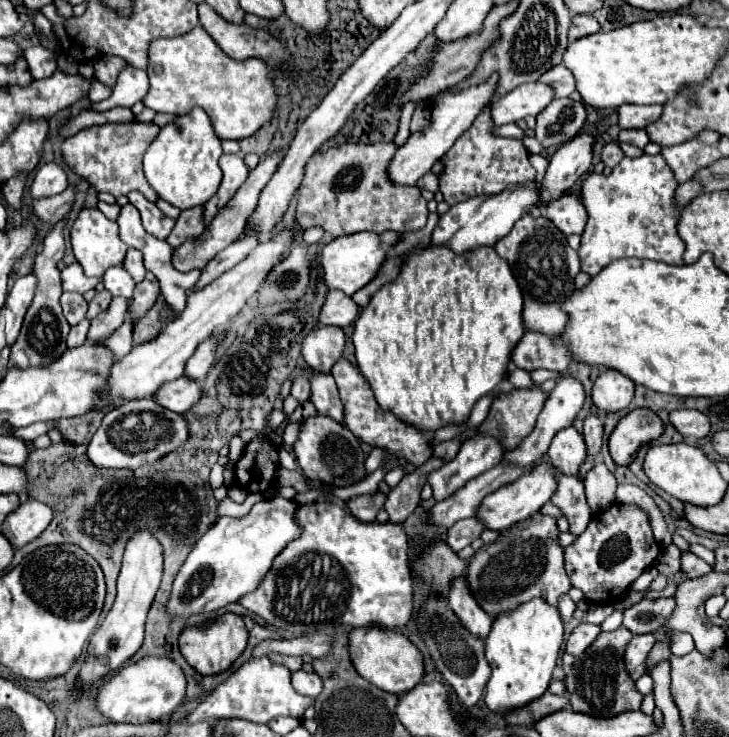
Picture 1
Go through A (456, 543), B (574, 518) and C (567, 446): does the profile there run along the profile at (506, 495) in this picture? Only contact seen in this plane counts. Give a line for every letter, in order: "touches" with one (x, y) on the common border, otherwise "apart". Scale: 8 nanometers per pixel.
A: touches (480, 522)
B: touches (555, 487)
C: touches (552, 467)

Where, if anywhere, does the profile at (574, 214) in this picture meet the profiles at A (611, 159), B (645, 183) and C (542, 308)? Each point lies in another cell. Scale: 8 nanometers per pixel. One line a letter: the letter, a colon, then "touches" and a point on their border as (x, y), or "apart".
A: apart
B: touches (586, 213)
C: touches (555, 225)

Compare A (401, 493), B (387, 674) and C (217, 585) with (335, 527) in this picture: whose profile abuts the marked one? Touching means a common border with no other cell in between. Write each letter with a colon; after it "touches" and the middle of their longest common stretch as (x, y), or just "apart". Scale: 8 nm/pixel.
A: touches (395, 523)
B: touches (373, 624)
C: touches (278, 554)

